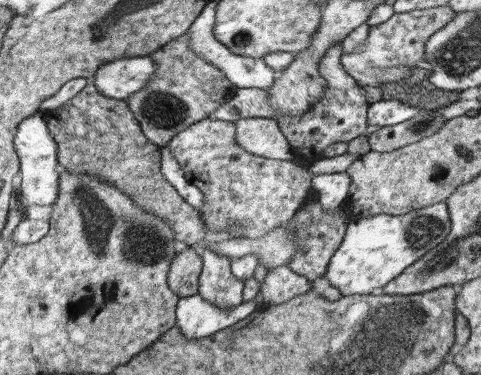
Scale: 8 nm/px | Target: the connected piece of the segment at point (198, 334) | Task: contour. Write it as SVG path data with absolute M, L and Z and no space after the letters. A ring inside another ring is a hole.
M196 292L177 300L174 328L178 328L186 340L205 339L242 321L255 311L255 304L256 301L250 299L241 301L235 307L218 308Z

